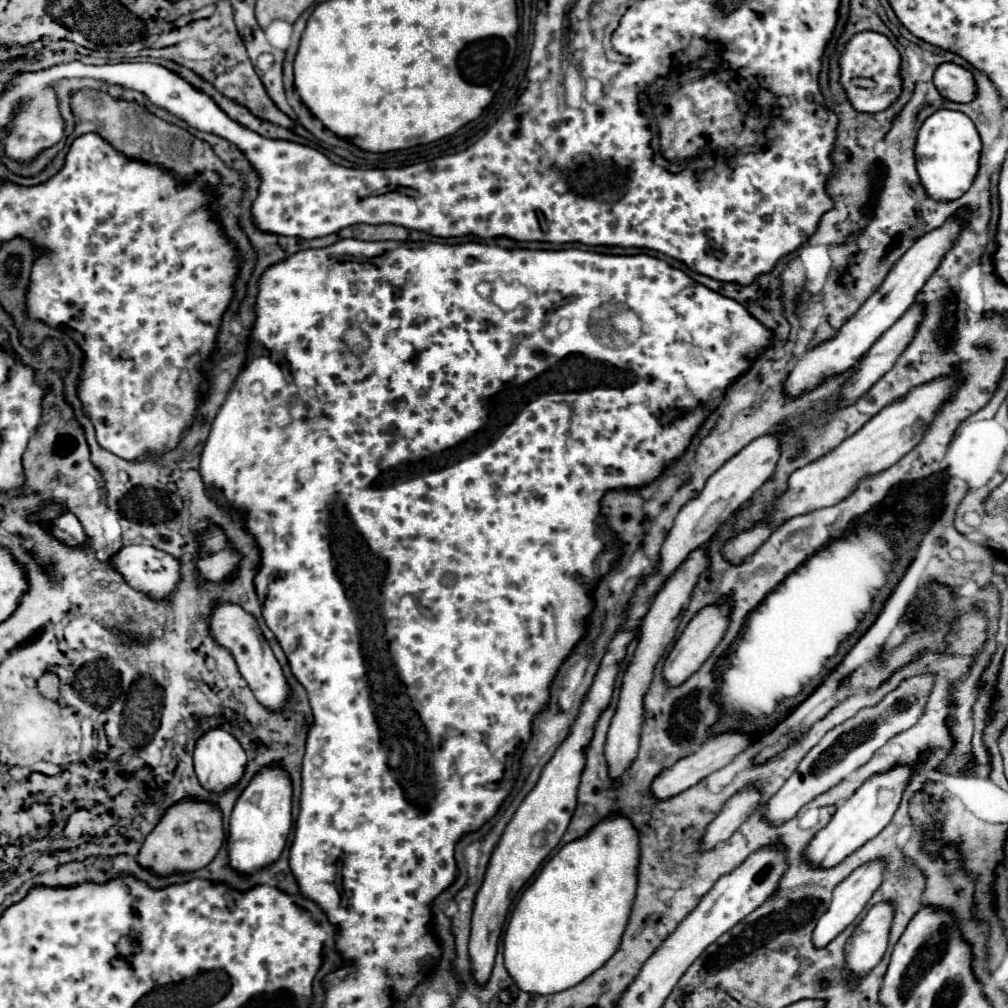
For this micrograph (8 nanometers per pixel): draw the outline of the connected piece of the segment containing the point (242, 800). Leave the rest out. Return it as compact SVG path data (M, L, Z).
M260 770L238 798L228 826L228 866L244 876L272 866L284 846L292 826L292 784L280 770Z

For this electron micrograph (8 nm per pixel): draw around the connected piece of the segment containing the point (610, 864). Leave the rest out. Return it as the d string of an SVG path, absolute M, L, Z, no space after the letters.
M606 818L584 838L562 846L538 872L512 910L504 934L504 966L516 986L530 994L556 994L596 972L620 946L628 906L636 894L636 830L624 818Z

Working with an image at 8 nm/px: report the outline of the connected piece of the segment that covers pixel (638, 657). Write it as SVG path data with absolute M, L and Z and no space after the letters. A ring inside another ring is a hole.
M704 548L696 550L696 554L692 554L692 558L688 558L688 562L684 562L684 566L680 566L680 570L672 574L672 578L668 578L668 582L664 584L664 590L656 594L656 602L652 602L652 610L648 610L648 614L644 616L644 626L640 626L638 648L626 668L620 702L612 718L612 726L610 726L606 748L604 748L608 764L612 766L612 774L620 774L620 770L624 770L624 766L628 766L628 762L632 762L638 754L640 722L644 716L644 706L642 706L644 690L648 690L654 666L662 658L666 646L672 642L674 632L682 620L682 614L688 608L688 594L692 594L692 586L696 586L696 578L700 576L700 570L704 570L704 558L706 558L706 550Z

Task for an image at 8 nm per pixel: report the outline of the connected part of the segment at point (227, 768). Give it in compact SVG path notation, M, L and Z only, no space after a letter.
M210 730L200 738L194 750L194 768L202 788L222 794L234 788L246 770L246 752L232 734Z

